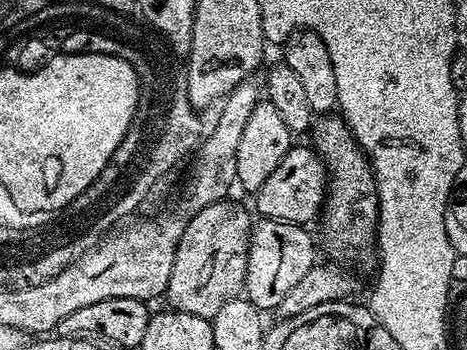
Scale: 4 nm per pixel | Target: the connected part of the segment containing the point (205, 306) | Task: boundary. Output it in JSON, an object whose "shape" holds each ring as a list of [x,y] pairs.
{"shape":[[[229,198],[220,200],[189,216],[183,238],[179,238],[179,246],[175,250],[171,282],[167,282],[164,294],[170,309],[212,318],[224,303],[244,293],[249,235],[254,221],[249,220],[247,209],[231,201]]]}

